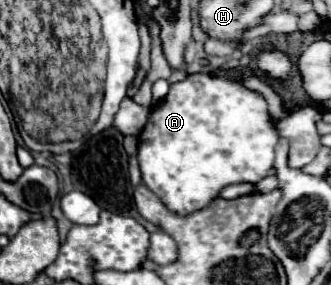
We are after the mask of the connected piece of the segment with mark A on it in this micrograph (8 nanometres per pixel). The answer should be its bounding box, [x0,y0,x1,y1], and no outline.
[137,72,277,206]

